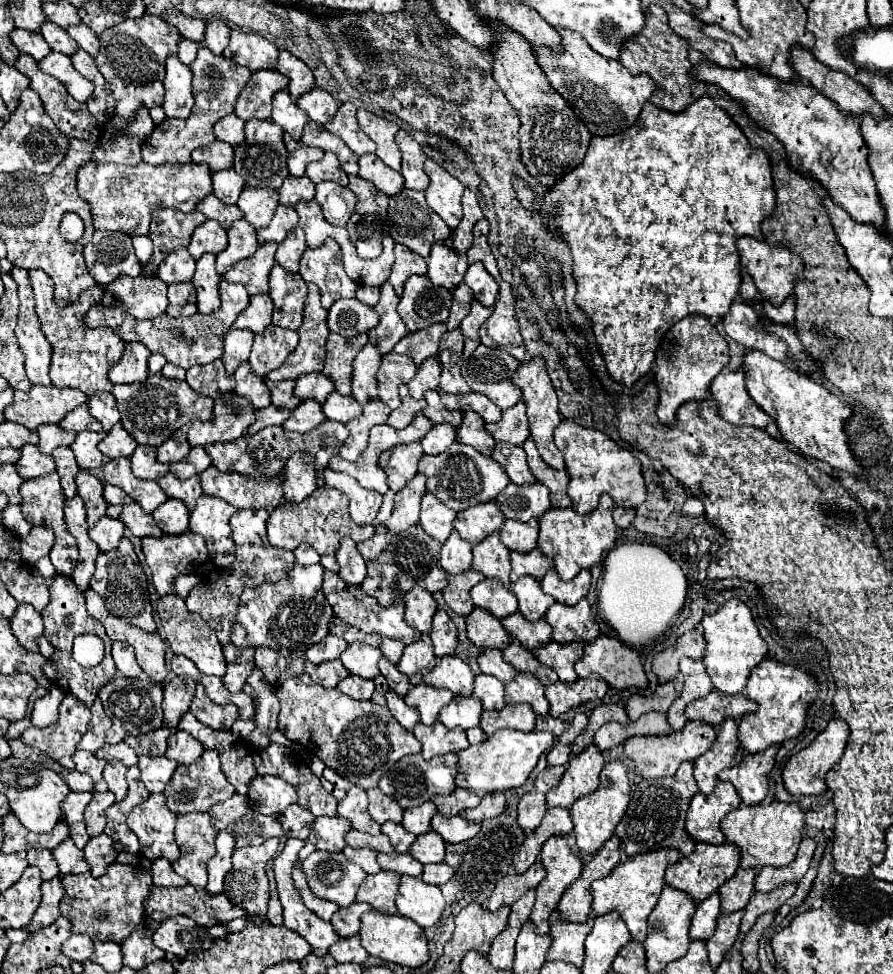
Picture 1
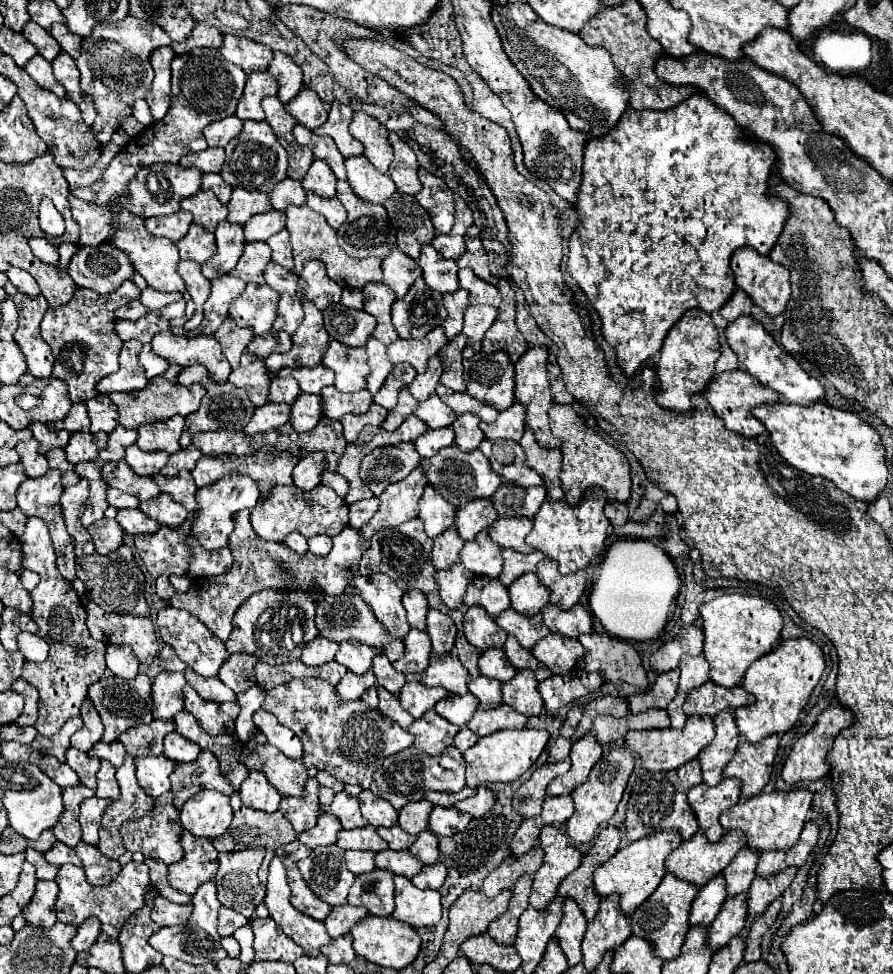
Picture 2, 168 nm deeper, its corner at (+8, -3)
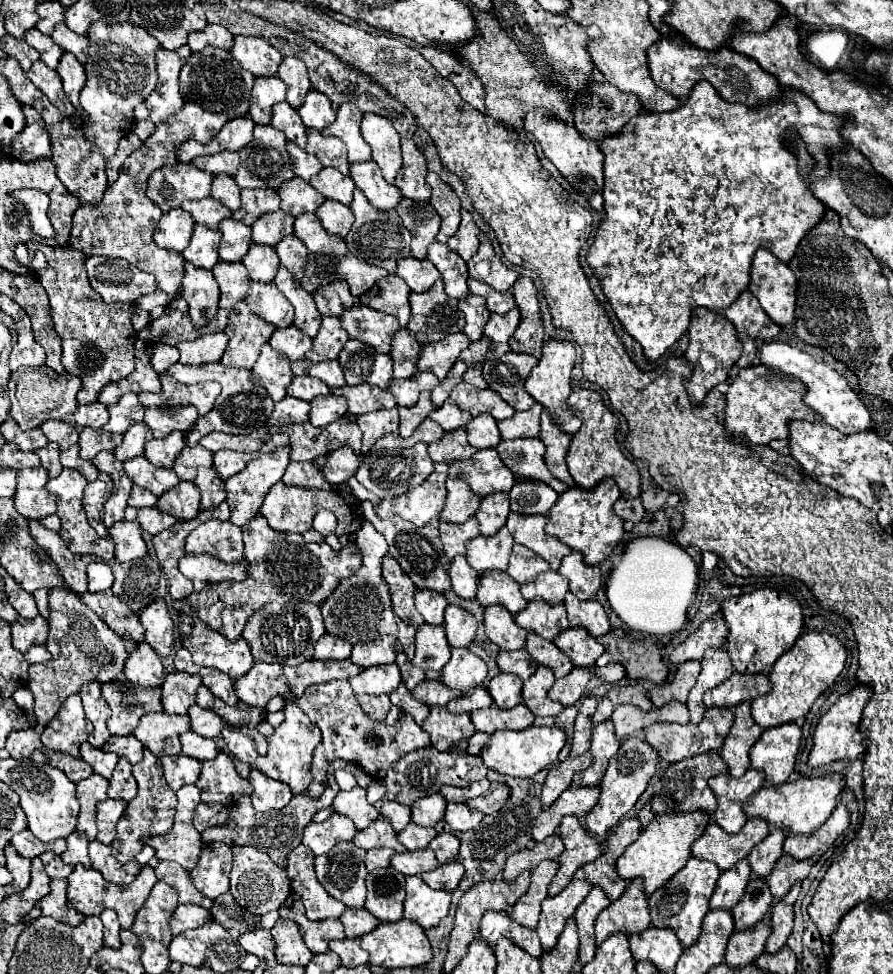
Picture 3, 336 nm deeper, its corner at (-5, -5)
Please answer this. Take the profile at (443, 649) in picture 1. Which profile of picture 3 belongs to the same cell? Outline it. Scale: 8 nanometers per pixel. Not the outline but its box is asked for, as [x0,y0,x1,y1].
[444,605,476,647]

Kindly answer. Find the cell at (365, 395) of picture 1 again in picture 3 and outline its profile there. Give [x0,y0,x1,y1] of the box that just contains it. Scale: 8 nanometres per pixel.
[390,329,420,379]

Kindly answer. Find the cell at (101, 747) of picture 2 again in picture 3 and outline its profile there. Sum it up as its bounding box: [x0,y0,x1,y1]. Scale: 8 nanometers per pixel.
[102,735,142,765]

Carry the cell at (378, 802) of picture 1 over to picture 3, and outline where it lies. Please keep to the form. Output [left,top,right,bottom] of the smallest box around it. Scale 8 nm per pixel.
[374,797,410,833]

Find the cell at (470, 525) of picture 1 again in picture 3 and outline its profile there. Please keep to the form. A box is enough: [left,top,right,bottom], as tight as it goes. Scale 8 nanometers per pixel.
[476,493,510,535]

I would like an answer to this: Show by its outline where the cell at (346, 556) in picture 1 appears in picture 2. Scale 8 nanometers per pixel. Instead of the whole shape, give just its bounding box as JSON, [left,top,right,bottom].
[157,509,369,641]

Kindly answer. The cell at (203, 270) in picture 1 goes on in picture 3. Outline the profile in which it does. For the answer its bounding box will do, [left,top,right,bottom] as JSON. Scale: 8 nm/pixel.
[180,261,218,327]

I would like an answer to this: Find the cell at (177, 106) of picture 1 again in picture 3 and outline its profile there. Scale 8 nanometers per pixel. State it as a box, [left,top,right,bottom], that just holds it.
[144,45,192,123]

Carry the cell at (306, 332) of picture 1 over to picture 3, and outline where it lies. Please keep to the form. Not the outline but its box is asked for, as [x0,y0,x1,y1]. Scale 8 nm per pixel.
[306,317,350,363]

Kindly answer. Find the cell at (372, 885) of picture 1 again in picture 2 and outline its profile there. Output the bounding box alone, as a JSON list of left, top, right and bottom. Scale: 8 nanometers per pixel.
[347,869,393,917]

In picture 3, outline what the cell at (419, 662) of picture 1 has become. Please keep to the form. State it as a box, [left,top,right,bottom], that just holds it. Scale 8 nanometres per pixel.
[412,623,450,671]

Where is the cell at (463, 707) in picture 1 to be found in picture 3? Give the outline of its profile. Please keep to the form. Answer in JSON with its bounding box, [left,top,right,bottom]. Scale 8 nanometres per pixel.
[446,685,492,713]

